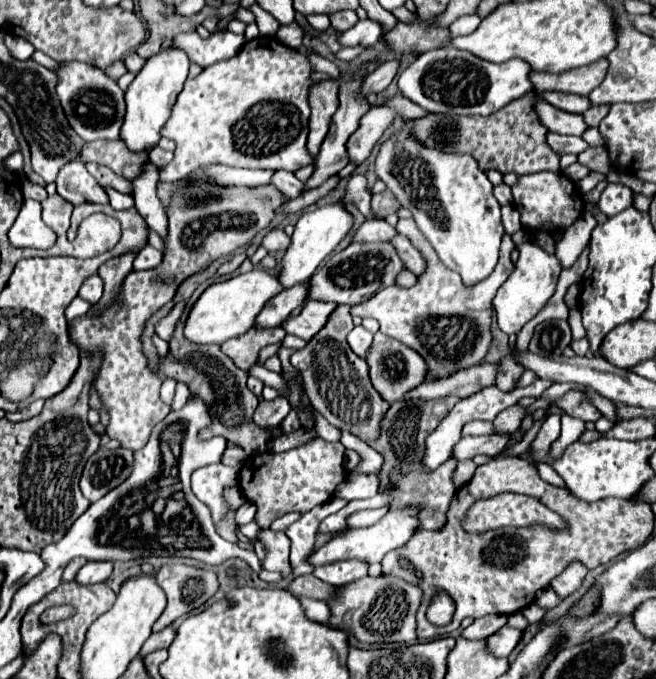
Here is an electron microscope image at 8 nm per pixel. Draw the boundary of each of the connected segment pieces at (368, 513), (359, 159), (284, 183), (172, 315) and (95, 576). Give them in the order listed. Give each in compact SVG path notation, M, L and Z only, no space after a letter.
M386 508L354 512L354 514L348 518L348 528L366 528L366 526L372 526L372 524L376 524L384 514L386 514Z
M394 96L384 106L372 106L360 118L356 132L346 142L350 162L354 162L358 166L370 156L374 144L378 142L382 132L392 124L396 114L402 118L424 118L424 116L428 116L428 112L424 108L406 100L404 96Z
M278 170L278 172L274 174L272 184L274 184L276 188L280 188L280 192L286 194L288 200L294 200L294 198L298 198L298 196L304 194L304 192L302 192L302 190L304 190L302 182L300 182L294 174L288 174L288 172L282 172L282 170Z
M182 300L182 304L176 304L176 306L156 324L156 334L158 334L162 340L166 340L166 342L170 340L172 330L174 330L174 324L176 324L176 320L180 318L182 310L184 310L184 300Z
M88 562L86 566L80 568L76 582L86 586L86 584L98 584L104 582L112 574L112 562Z

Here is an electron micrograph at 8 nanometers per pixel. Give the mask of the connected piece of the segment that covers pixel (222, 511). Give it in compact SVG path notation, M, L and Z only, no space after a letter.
M222 464L204 466L194 470L192 474L192 488L198 500L202 500L210 510L214 524L220 524L226 514L230 512L222 492L226 486L238 484L238 476L234 476L234 468L226 468Z

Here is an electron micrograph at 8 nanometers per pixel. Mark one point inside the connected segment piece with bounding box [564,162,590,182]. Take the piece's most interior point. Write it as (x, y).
(576, 172)

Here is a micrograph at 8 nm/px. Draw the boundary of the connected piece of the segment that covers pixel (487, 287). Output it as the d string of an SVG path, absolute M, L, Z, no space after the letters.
M412 218L398 220L396 230L398 230L398 234L404 234L418 248L418 252L422 254L422 258L426 262L426 270L418 276L418 282L412 288L400 288L394 284L394 286L382 288L366 302L352 306L352 316L376 318L380 322L380 332L394 340L400 340L408 348L416 350L428 364L428 372L436 378L452 376L460 370L482 364L492 346L492 340L494 340L494 336L492 336L492 310L494 310L492 300L494 300L498 288L502 286L502 282L506 282L506 278L514 272L514 262L510 258L514 242L512 242L510 234L504 234L504 238L502 238L500 260L498 260L494 272L486 280L482 280L474 286L466 286L466 284L462 284L462 278L454 270L446 268L438 260L434 248L422 236L422 232L418 230L418 226L414 224Z

